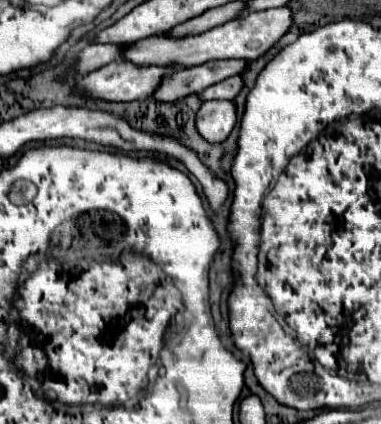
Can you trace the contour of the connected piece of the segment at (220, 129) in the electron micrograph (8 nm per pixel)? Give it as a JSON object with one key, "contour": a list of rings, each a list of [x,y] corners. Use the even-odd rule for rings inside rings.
{"contour":[[[207,101],[195,115],[195,127],[199,135],[209,143],[221,143],[235,127],[235,103],[233,101]]]}

